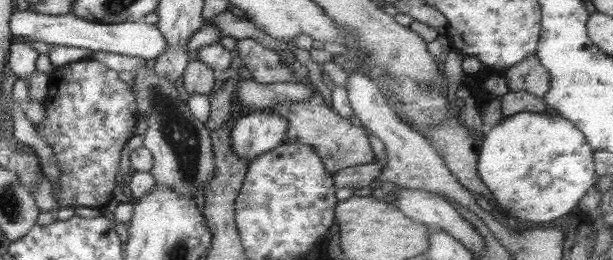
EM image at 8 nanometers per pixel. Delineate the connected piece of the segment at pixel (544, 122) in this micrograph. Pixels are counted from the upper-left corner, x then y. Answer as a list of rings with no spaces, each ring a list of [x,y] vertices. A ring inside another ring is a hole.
[[[521,112],[504,116],[498,125],[483,135],[481,145],[481,157],[477,158],[476,170],[501,205],[496,216],[505,222],[530,221],[539,224],[563,218],[594,185],[591,157],[594,151],[591,151],[580,129],[559,114]]]

